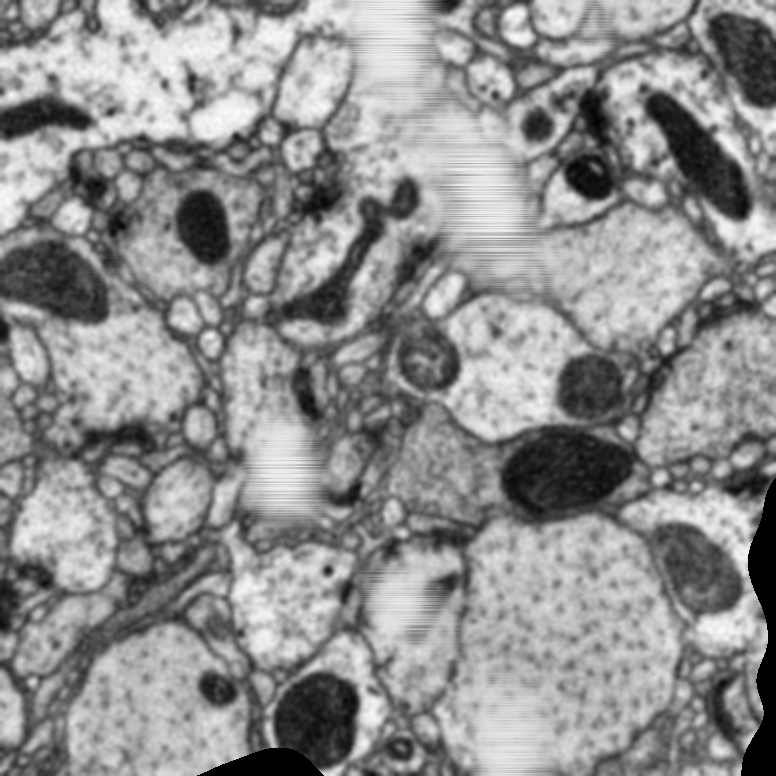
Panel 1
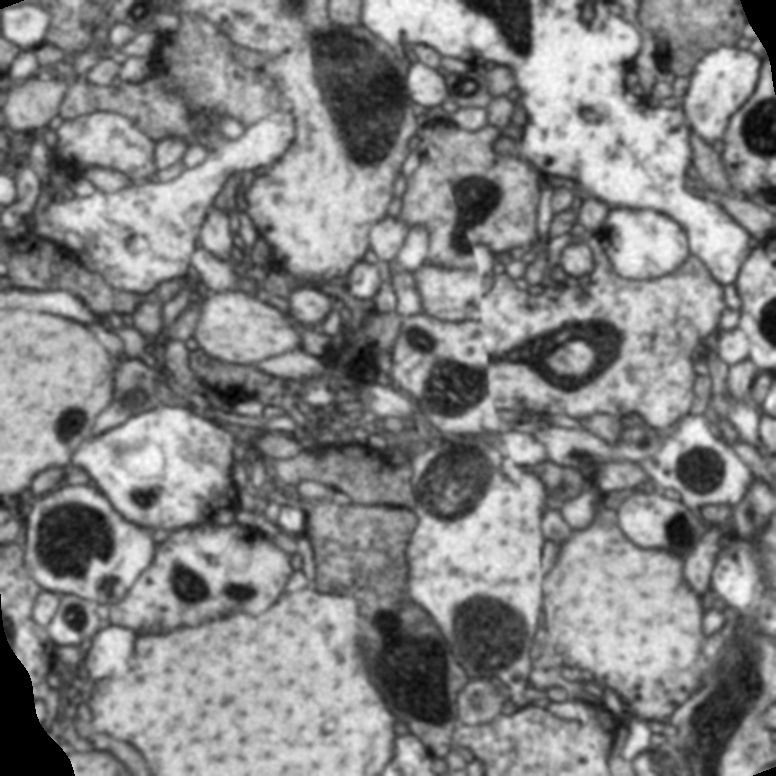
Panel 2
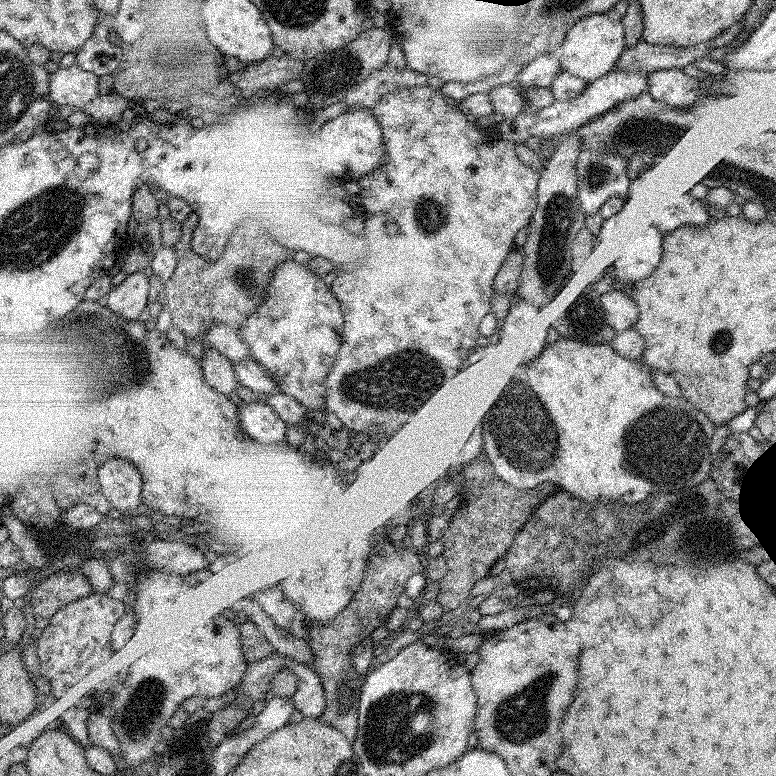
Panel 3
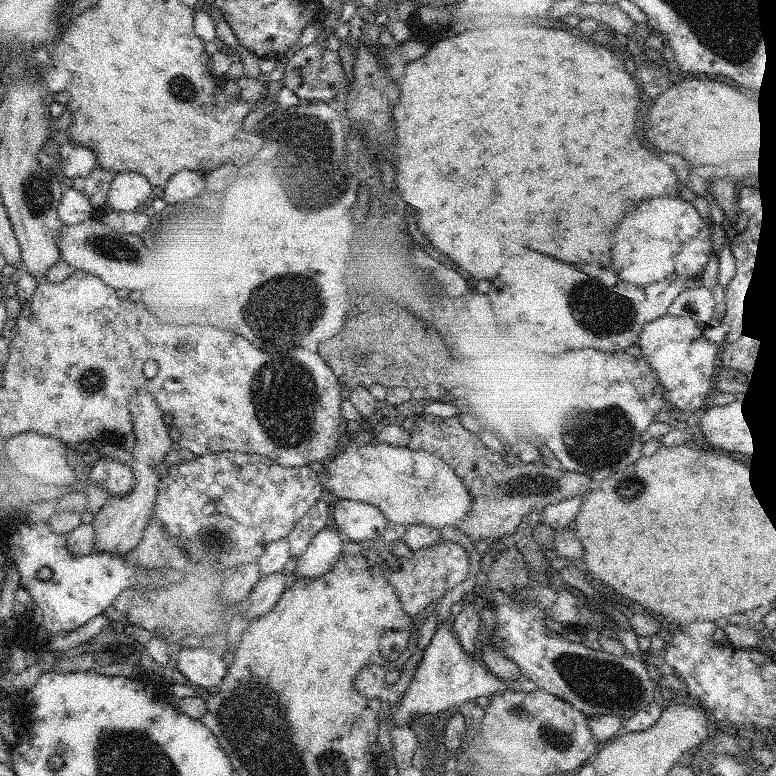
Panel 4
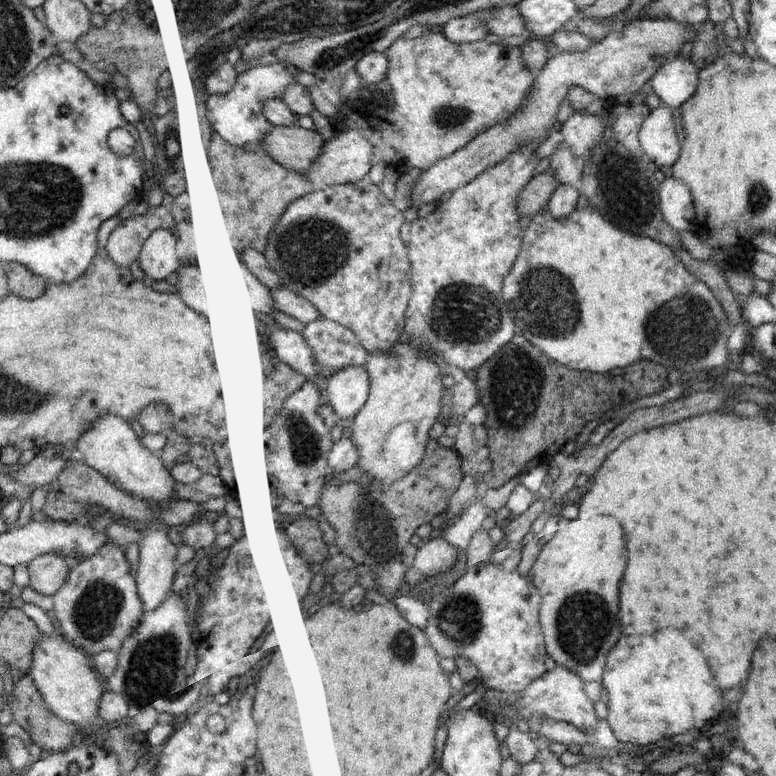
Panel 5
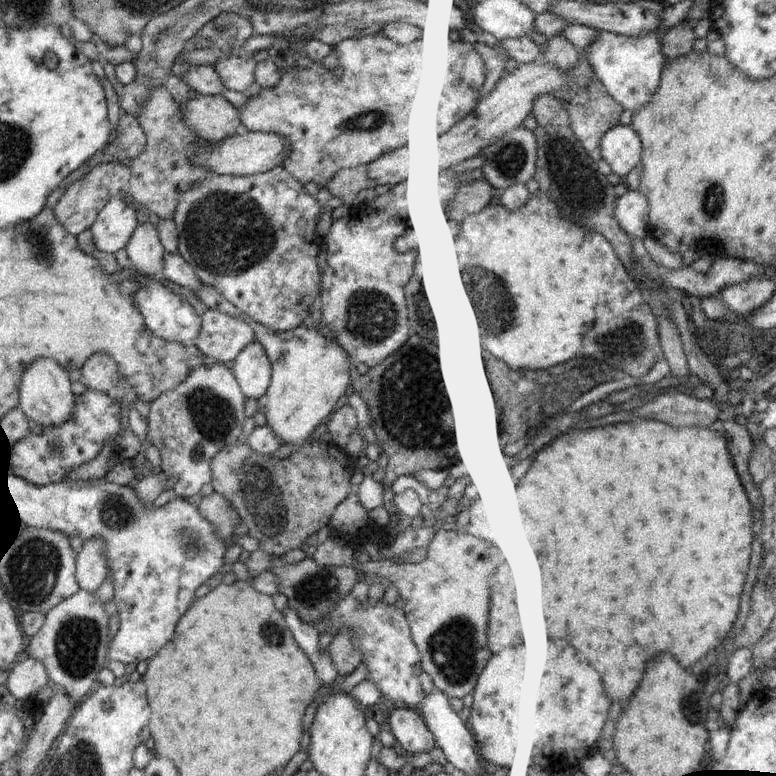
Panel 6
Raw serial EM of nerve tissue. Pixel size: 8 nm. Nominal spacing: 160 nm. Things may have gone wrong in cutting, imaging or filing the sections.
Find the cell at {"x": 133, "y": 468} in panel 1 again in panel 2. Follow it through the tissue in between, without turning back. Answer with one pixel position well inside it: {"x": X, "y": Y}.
{"x": 216, "y": 237}

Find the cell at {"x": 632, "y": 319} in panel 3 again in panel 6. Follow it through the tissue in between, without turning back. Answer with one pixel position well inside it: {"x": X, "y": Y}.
{"x": 633, "y": 210}

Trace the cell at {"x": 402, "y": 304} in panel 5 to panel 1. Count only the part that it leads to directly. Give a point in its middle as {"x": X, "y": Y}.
{"x": 262, "y": 266}

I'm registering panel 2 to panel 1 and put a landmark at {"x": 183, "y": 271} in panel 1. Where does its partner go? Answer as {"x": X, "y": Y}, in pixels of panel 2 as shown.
{"x": 425, "y": 228}

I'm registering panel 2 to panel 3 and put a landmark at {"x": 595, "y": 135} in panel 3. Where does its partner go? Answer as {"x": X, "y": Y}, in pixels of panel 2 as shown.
{"x": 736, "y": 462}

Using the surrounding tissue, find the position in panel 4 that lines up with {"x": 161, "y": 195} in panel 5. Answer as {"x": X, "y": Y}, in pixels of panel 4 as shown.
{"x": 143, "y": 661}

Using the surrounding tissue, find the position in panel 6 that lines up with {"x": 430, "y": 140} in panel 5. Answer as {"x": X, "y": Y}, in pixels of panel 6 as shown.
{"x": 367, "y": 136}

